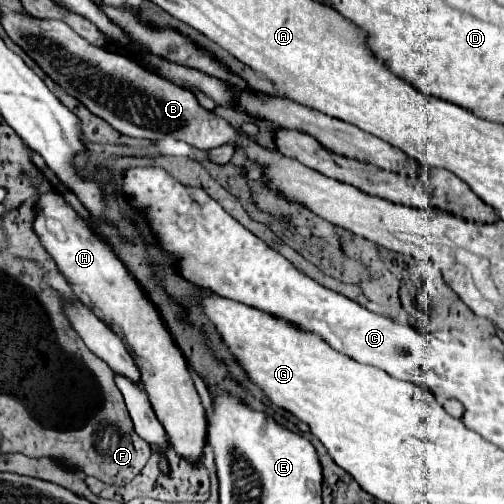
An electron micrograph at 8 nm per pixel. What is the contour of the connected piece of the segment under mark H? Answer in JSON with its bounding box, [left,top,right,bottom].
[33,188,205,462]

